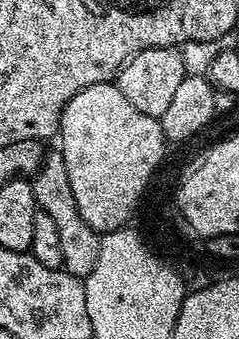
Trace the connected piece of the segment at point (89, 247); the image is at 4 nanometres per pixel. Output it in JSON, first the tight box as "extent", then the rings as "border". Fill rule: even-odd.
{"extent":[30,149,101,280],"border":[[[48,149],[43,155],[43,162],[39,165],[39,171],[30,179],[35,197],[36,207],[44,210],[53,219],[53,225],[57,227],[57,240],[61,244],[62,269],[71,273],[80,280],[87,278],[89,272],[97,265],[97,252],[101,252],[99,243],[100,231],[89,228],[77,212],[77,200],[73,200],[73,187],[69,185],[69,172],[65,168],[65,156],[62,149]]]}

